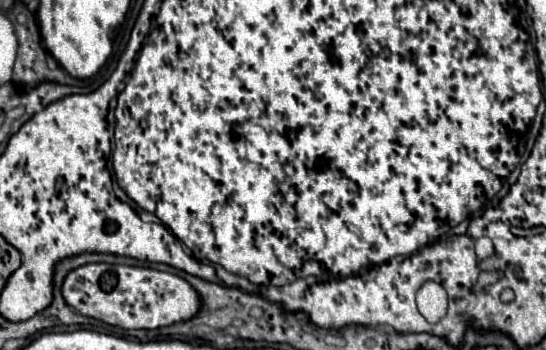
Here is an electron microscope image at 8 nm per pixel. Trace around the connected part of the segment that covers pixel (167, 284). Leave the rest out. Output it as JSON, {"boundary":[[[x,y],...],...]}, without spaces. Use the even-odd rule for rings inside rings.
{"boundary":[[[84,264],[68,272],[62,284],[62,298],[70,308],[78,310],[80,314],[126,330],[152,330],[168,326],[176,320],[188,320],[200,310],[198,294],[180,276],[124,264]]]}

